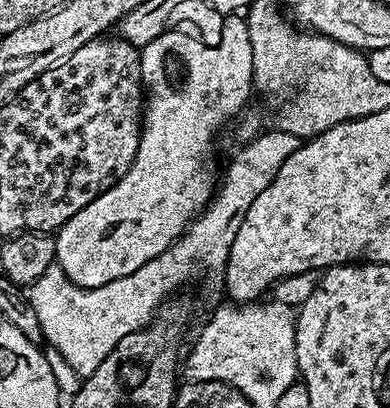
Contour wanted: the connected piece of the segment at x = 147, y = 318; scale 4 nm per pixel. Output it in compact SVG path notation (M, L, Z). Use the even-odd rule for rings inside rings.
M279 128L271 129L265 134L264 131L257 133L251 142L240 148L242 150L233 156L232 163L229 164L228 171L224 174L224 183L221 186L219 183L218 189L206 209L196 215L194 221L189 224L187 230L181 234L175 244L166 248L166 252L154 256L154 260L142 264L142 268L138 268L138 272L130 272L130 276L110 280L110 284L102 284L98 288L82 288L71 282L61 272L59 266L53 264L46 272L42 272L42 276L38 276L38 280L34 280L26 297L33 305L35 315L38 316L41 332L44 333L43 341L51 349L61 354L70 364L70 368L74 368L74 372L80 374L81 379L89 378L94 373L98 364L102 364L102 360L106 360L106 356L110 356L110 352L114 352L114 344L118 344L118 340L122 340L122 336L130 336L130 332L147 326L155 318L162 303L169 296L175 295L179 291L176 289L183 282L188 282L191 278L204 278L205 300L212 302L211 304L221 301L226 290L224 273L230 256L230 244L234 244L234 236L238 236L238 228L241 226L242 220L246 220L246 212L250 212L250 204L254 204L254 200L258 200L259 194L265 188L270 188L274 176L278 176L278 168L282 168L284 161L290 156L294 156L294 152L298 152L298 148L302 145L302 140L298 136L294 136L290 132L282 132Z

